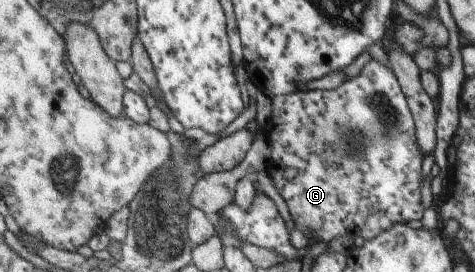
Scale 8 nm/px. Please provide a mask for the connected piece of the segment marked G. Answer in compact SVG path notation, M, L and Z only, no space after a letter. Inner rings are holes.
M371 59L356 76L332 89L273 96L262 134L270 147L265 172L286 203L294 226L308 242L328 244L337 236L351 239L359 236L368 242L397 224L422 217L420 164L423 155L414 138L414 124L406 98L388 66ZM350 136L354 136L354 142L364 144L364 148L350 152Z

